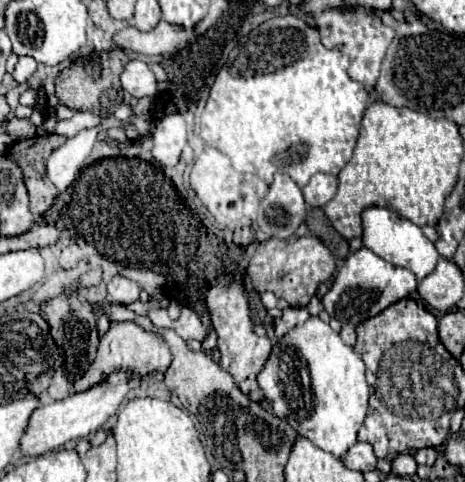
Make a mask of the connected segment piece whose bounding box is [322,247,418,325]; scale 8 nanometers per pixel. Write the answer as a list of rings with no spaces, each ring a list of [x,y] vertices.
[[[362,247],[344,261],[344,265],[340,267],[340,271],[334,277],[330,291],[322,297],[322,305],[326,313],[330,317],[336,317],[340,323],[358,325],[364,319],[374,317],[380,311],[384,311],[388,305],[414,293],[416,285],[418,283],[416,283],[416,277],[412,271],[390,265],[382,257],[372,253],[368,247]]]

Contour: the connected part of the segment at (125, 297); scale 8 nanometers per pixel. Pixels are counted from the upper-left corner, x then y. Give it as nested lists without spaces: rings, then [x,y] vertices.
[[[116,275],[108,281],[108,301],[114,301],[120,305],[130,305],[138,299],[138,293],[140,293],[140,285],[132,279]]]

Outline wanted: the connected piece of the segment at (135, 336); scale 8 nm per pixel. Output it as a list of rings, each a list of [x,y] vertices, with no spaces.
[[[132,321],[112,323],[108,333],[104,337],[100,337],[96,359],[92,361],[88,371],[82,375],[82,379],[78,383],[74,383],[72,391],[78,393],[84,389],[90,389],[92,385],[98,385],[100,381],[104,381],[104,377],[108,377],[108,373],[112,373],[116,369],[132,369],[136,375],[144,377],[148,373],[164,373],[170,363],[172,363],[172,353],[156,333],[144,331],[142,327],[138,327]]]

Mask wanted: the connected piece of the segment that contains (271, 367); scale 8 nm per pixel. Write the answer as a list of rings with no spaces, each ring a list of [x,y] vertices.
[[[310,317],[304,325],[290,329],[274,347],[266,367],[258,375],[258,385],[264,397],[272,403],[274,413],[280,419],[286,419],[292,429],[296,429],[302,437],[310,439],[316,447],[330,451],[340,461],[346,451],[356,443],[356,435],[368,413],[368,383],[366,383],[366,367],[362,357],[348,347],[336,331],[330,329],[328,323],[318,317]]]

